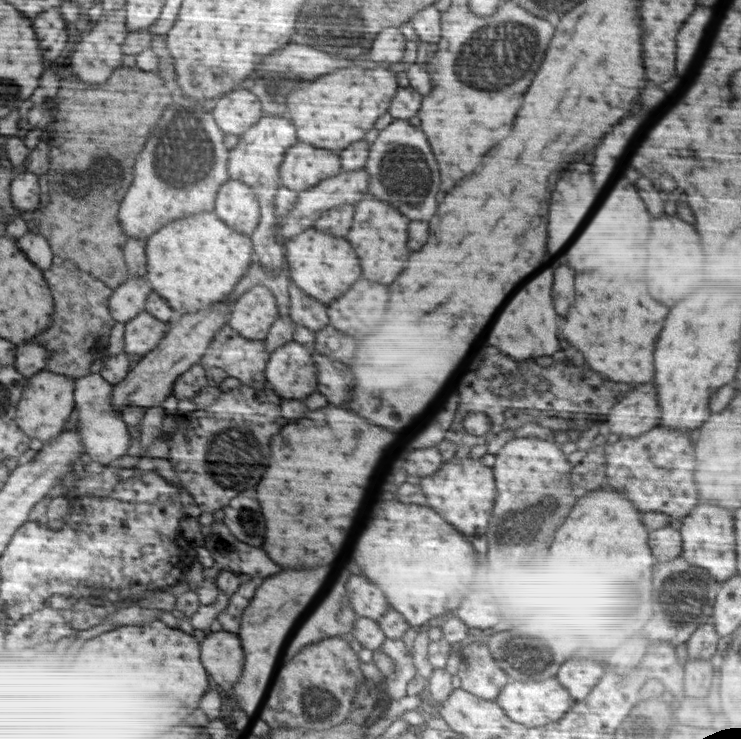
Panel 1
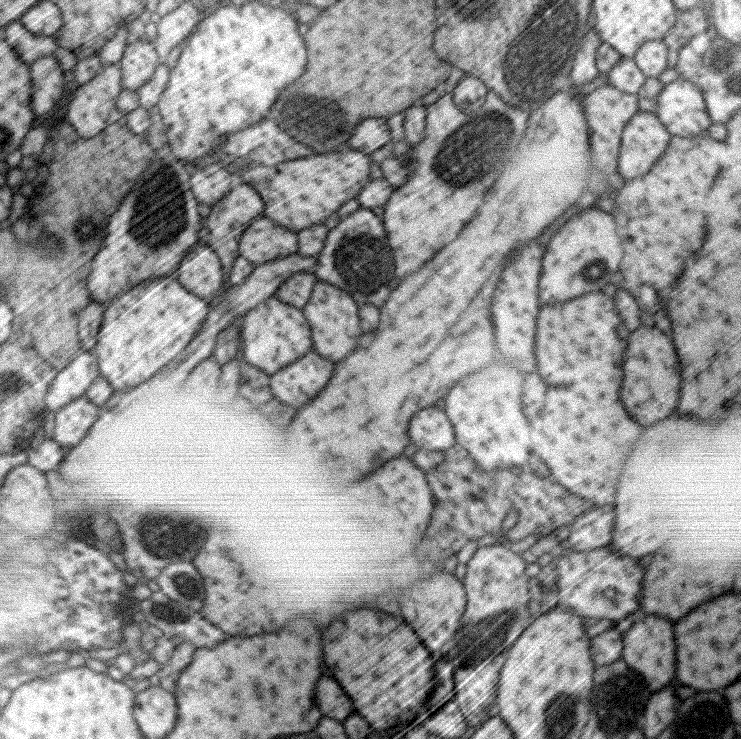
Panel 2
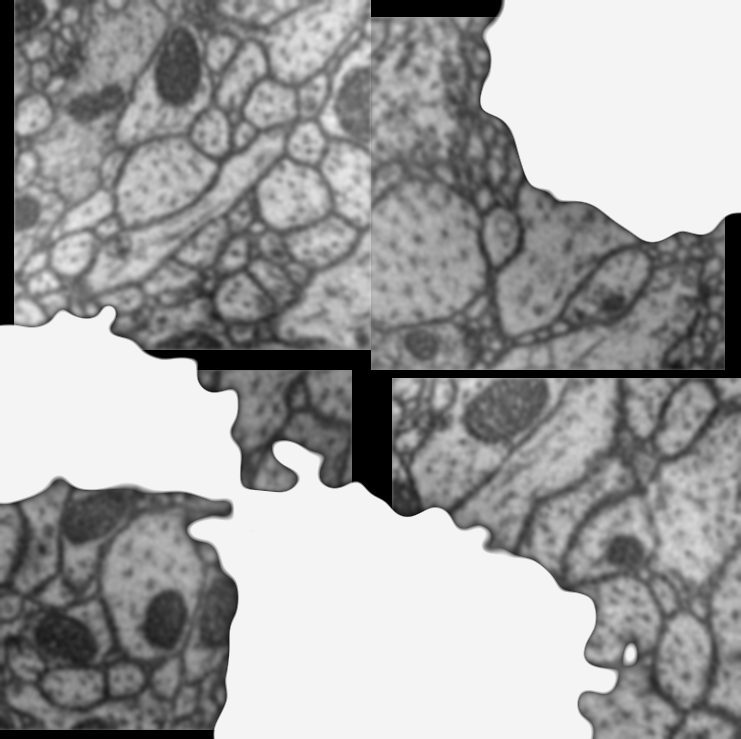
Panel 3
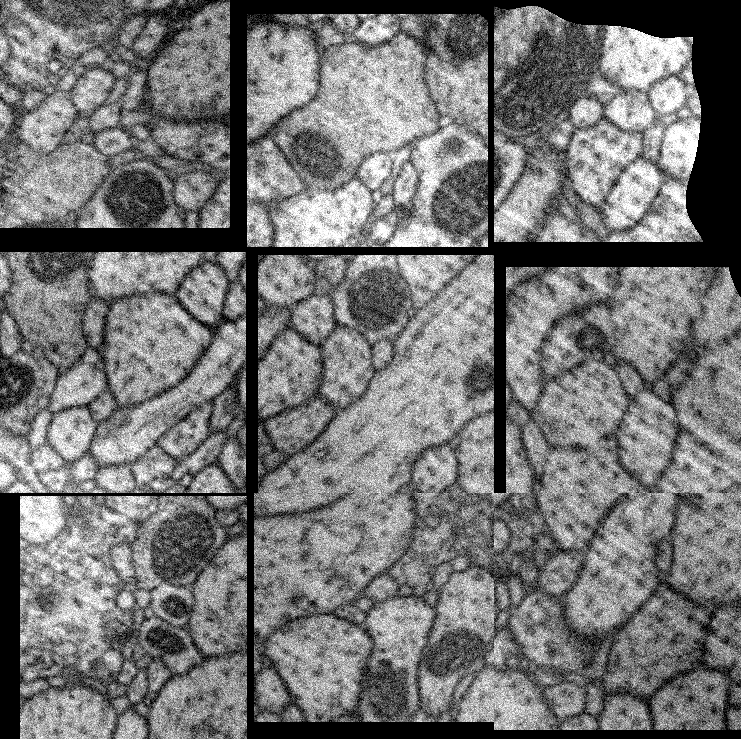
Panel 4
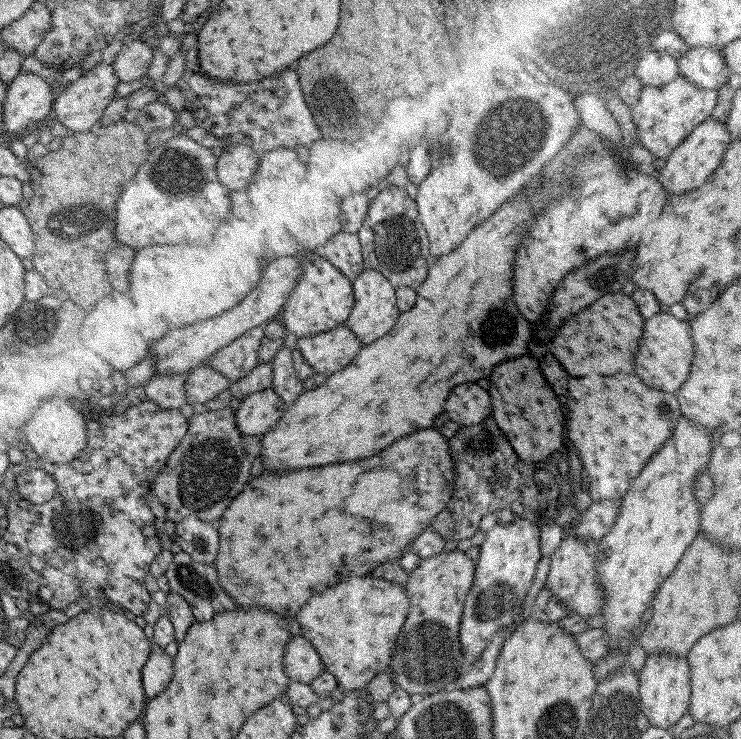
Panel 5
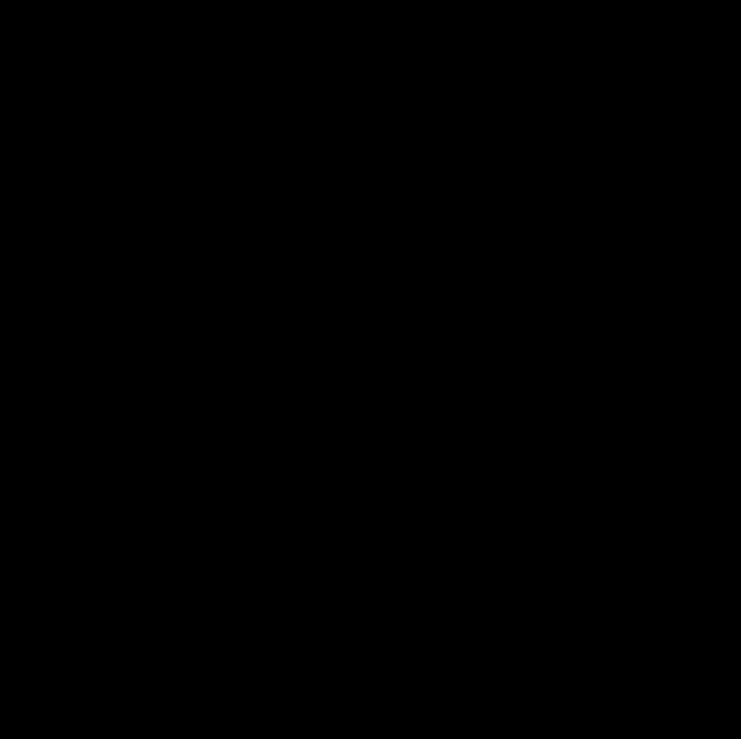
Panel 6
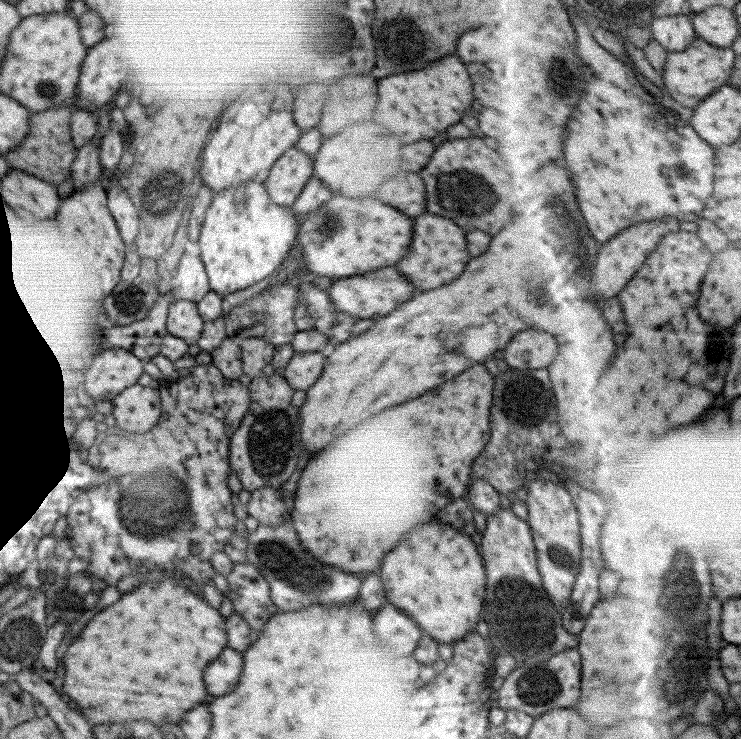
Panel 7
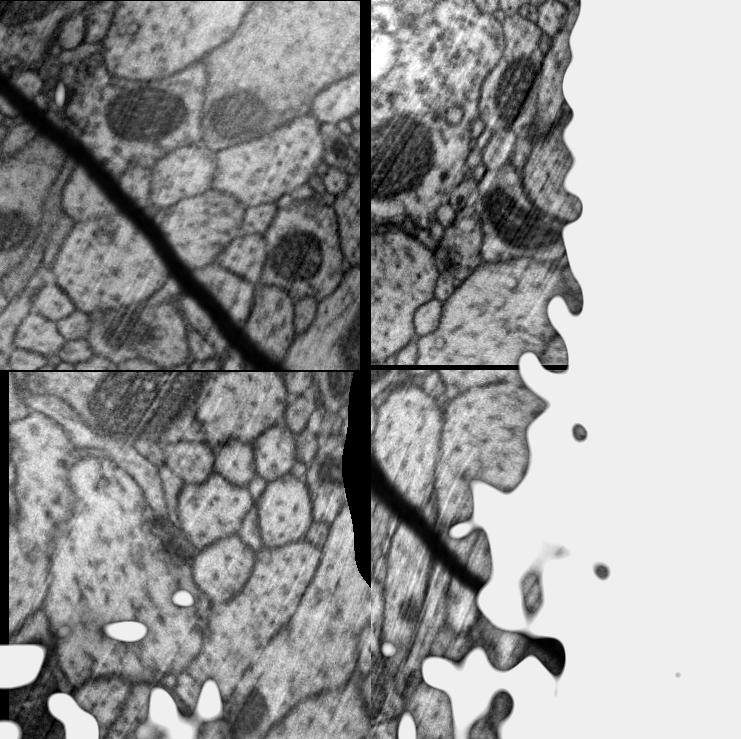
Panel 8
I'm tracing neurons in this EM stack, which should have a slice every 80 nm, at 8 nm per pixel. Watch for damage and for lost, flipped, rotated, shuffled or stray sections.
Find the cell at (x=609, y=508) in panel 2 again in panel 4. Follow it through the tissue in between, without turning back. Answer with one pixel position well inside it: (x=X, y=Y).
(x=560, y=572)

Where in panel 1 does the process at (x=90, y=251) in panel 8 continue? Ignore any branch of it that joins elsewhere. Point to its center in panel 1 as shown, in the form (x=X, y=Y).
(x=192, y=263)

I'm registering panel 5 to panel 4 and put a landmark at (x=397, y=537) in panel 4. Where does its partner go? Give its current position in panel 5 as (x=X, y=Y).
(x=445, y=489)

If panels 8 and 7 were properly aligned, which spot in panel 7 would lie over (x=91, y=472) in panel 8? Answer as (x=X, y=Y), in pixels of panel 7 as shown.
(x=583, y=52)

